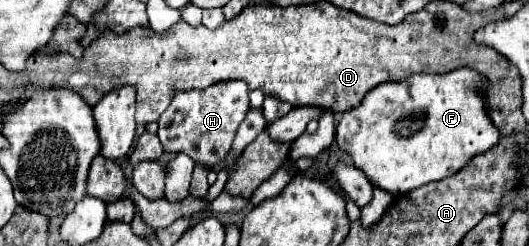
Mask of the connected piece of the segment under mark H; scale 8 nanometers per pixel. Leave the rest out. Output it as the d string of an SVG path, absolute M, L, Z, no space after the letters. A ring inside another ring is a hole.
M225 81L207 89L179 91L167 111L159 117L159 139L165 151L185 153L205 167L219 165L235 139L239 125L249 111L249 85L245 81Z

